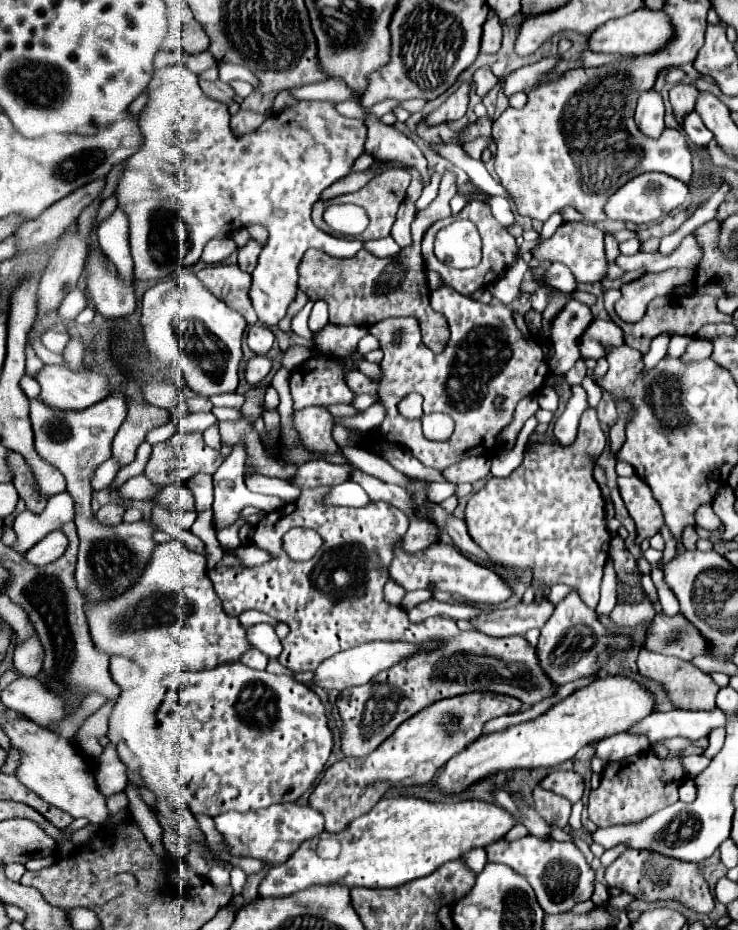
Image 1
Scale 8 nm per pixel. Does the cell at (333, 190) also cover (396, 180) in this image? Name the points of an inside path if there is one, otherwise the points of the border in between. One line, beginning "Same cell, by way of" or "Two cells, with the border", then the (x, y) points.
Two cells, with the border (336, 198), (343, 194), (359, 191), (377, 175)

